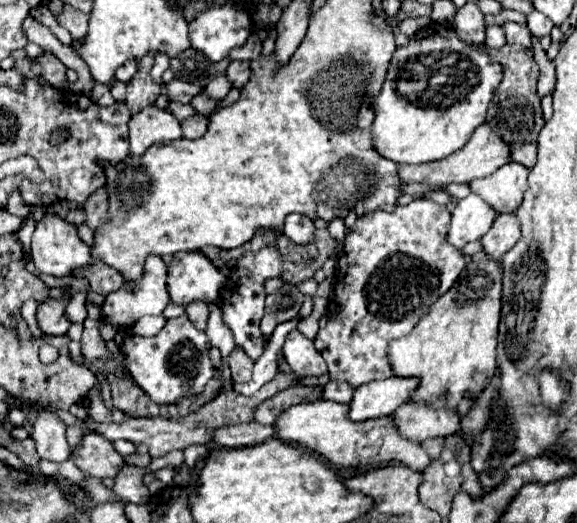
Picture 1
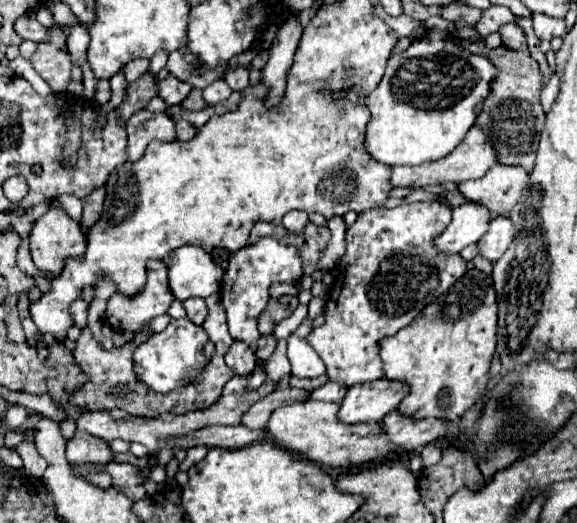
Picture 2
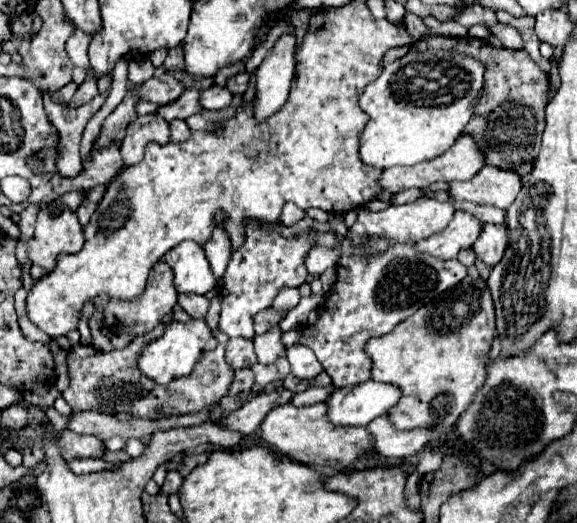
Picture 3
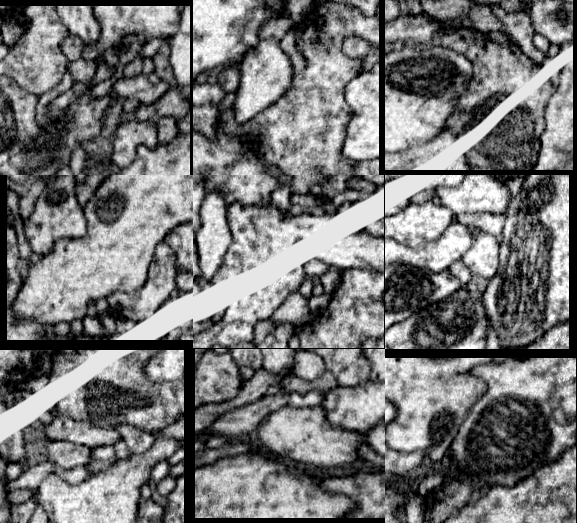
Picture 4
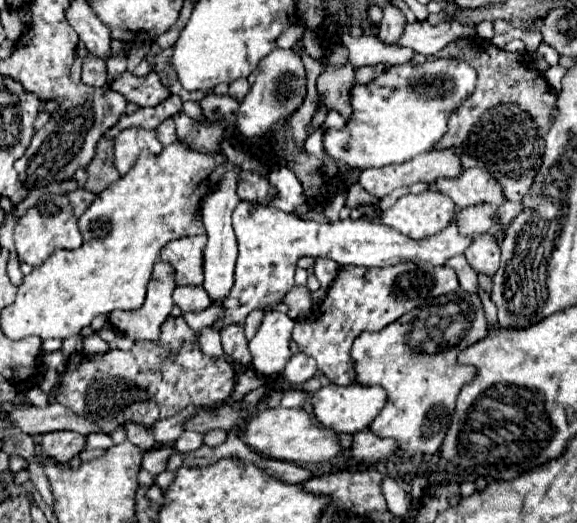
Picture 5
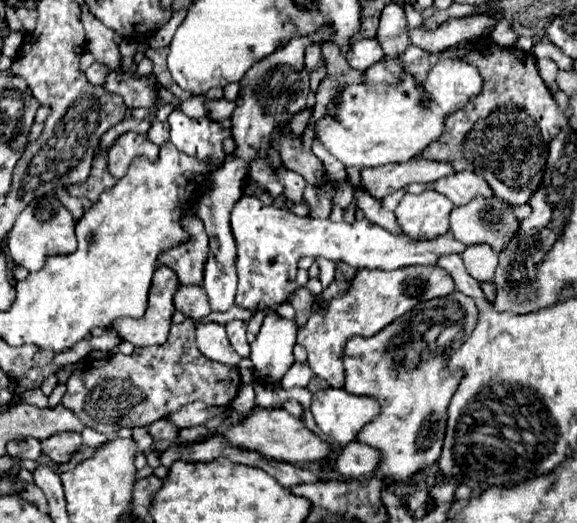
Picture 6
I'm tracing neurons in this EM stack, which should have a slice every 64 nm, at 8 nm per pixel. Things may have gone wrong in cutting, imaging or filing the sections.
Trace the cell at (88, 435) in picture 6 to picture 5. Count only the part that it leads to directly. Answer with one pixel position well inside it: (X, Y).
(103, 441)

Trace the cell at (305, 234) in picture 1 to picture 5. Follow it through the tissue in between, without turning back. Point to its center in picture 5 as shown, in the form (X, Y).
(291, 193)

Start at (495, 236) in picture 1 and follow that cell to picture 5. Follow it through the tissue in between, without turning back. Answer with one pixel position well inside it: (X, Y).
(484, 255)

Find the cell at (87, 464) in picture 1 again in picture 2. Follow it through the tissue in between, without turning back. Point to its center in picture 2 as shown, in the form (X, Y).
(84, 449)

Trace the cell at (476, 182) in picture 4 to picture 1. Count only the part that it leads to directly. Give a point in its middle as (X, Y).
(504, 191)

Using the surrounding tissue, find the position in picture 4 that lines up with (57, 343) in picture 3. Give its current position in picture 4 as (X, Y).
(61, 329)

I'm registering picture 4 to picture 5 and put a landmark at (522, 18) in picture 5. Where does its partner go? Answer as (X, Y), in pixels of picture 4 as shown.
(515, 9)

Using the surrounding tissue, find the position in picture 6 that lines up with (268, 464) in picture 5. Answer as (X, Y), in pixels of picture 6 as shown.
(268, 462)

